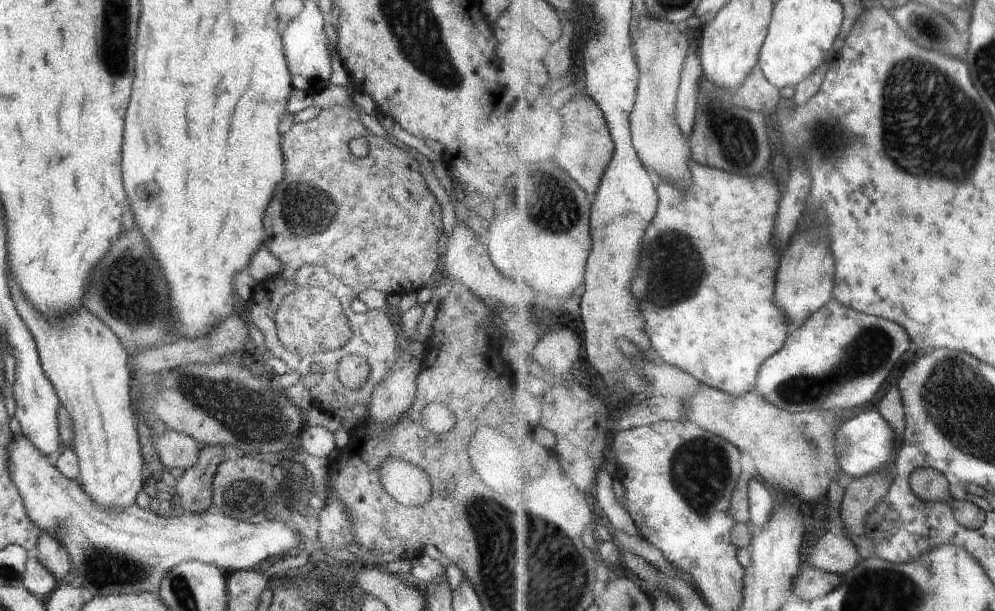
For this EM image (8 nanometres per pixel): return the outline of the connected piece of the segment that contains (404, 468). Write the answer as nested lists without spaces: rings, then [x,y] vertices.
[[[388,458],[378,468],[384,490],[404,507],[426,505],[431,498],[429,476],[420,467],[400,458]]]

